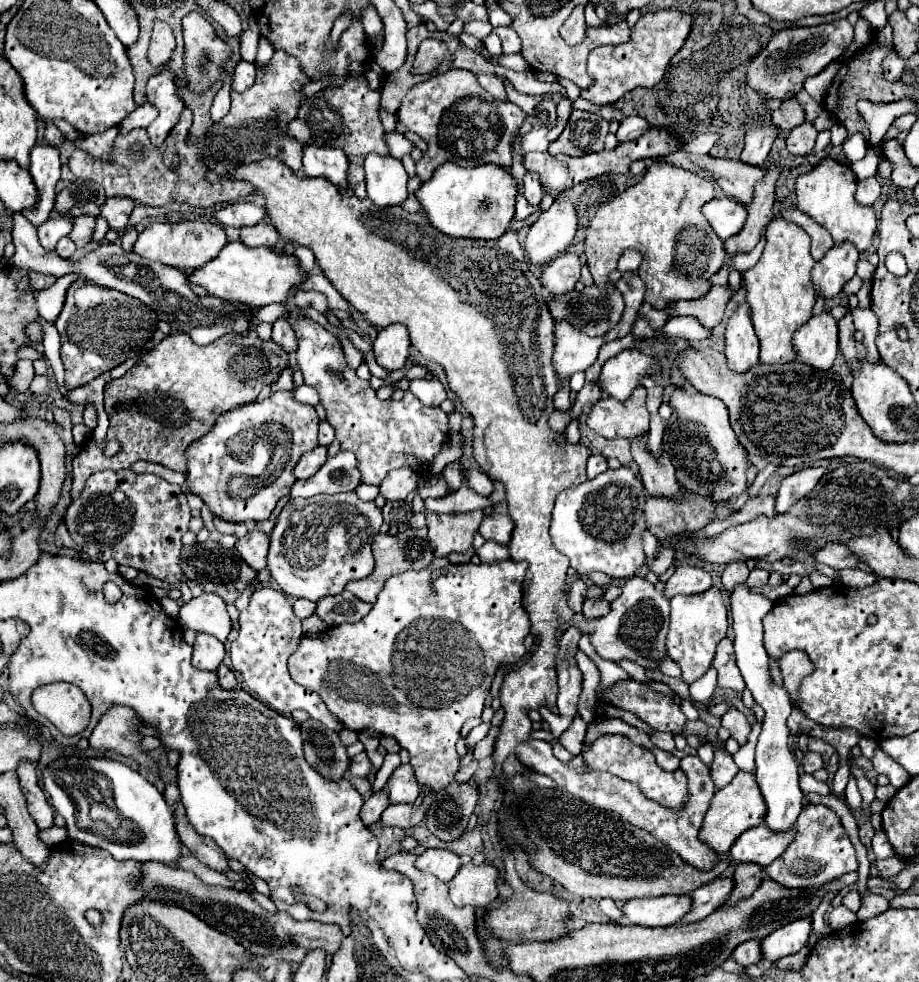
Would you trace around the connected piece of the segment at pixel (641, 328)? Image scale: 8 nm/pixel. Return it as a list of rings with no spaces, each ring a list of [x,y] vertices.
[[[639,316],[635,322],[635,327],[631,330],[631,334],[638,339],[649,339],[655,336],[655,331],[650,327],[648,321]]]

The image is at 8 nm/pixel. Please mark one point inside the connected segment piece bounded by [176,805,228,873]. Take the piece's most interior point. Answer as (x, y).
(203, 848)

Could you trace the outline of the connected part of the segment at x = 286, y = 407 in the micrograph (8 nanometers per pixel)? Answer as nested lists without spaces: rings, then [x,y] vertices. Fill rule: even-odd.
[[[278,391],[264,401],[248,403],[224,413],[224,417],[216,421],[216,429],[212,429],[212,433],[190,443],[186,449],[186,485],[190,493],[202,497],[212,515],[222,521],[266,521],[278,499],[284,497],[296,481],[292,475],[296,461],[302,453],[318,447],[318,423],[314,407],[296,403],[290,391]]]

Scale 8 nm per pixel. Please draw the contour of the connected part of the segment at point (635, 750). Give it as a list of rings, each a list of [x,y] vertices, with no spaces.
[[[606,735],[606,737],[600,737],[598,741],[594,741],[590,747],[584,749],[584,763],[592,765],[592,769],[604,769],[604,771],[610,771],[618,777],[624,777],[628,781],[638,783],[640,789],[646,793],[646,797],[650,797],[654,801],[660,801],[668,807],[682,805],[684,797],[688,795],[686,793],[686,781],[684,781],[684,775],[680,771],[668,773],[668,771],[660,769],[650,751],[634,745],[624,735]]]

